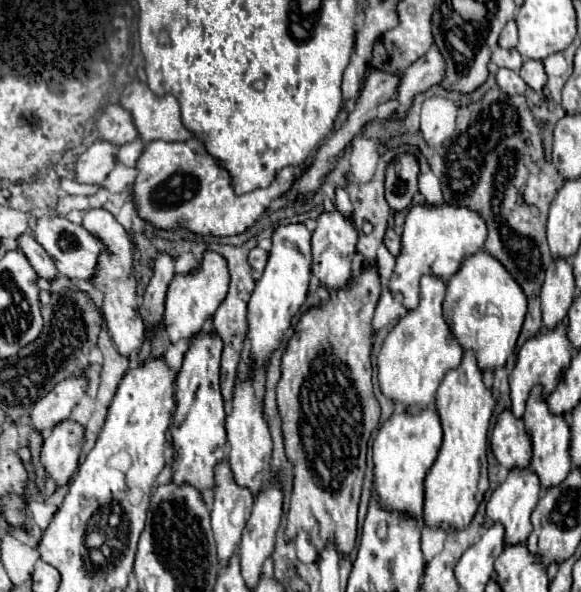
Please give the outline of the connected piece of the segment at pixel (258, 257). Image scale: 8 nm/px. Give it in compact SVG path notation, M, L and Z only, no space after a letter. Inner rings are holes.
M253 248L253 250L249 252L249 264L251 264L251 268L257 272L257 276L263 274L265 264L267 264L267 258L269 258L269 254L267 254L265 250L261 250L261 248Z

